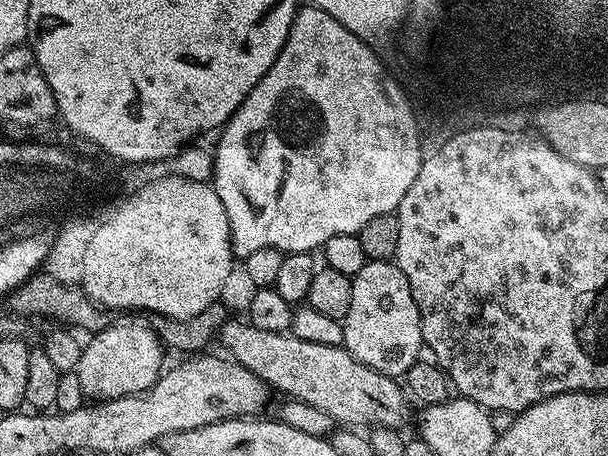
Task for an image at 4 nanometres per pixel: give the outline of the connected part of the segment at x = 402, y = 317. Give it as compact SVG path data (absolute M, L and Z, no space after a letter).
M368 261L351 280L353 298L349 313L342 319L343 346L361 365L369 365L382 375L406 376L407 370L420 358L425 344L421 317L405 273L391 261Z

